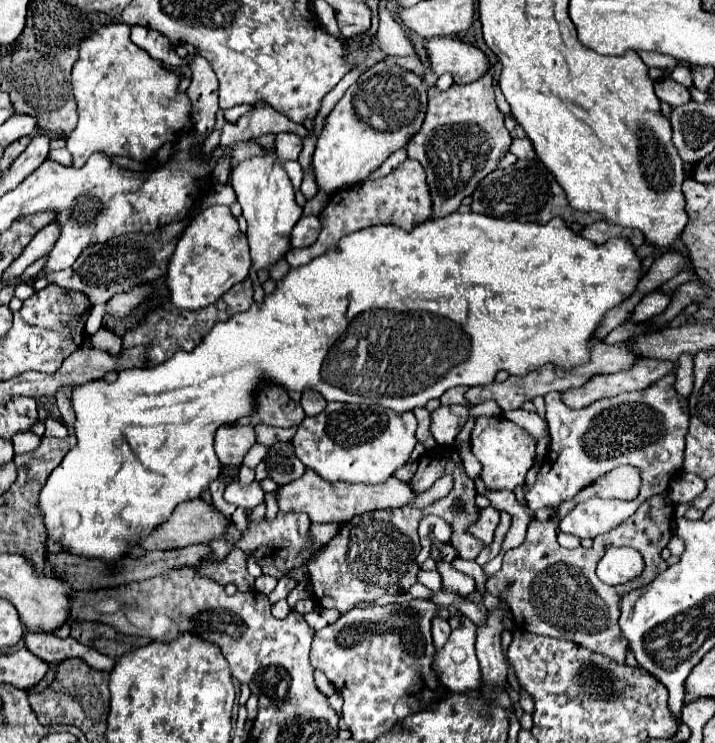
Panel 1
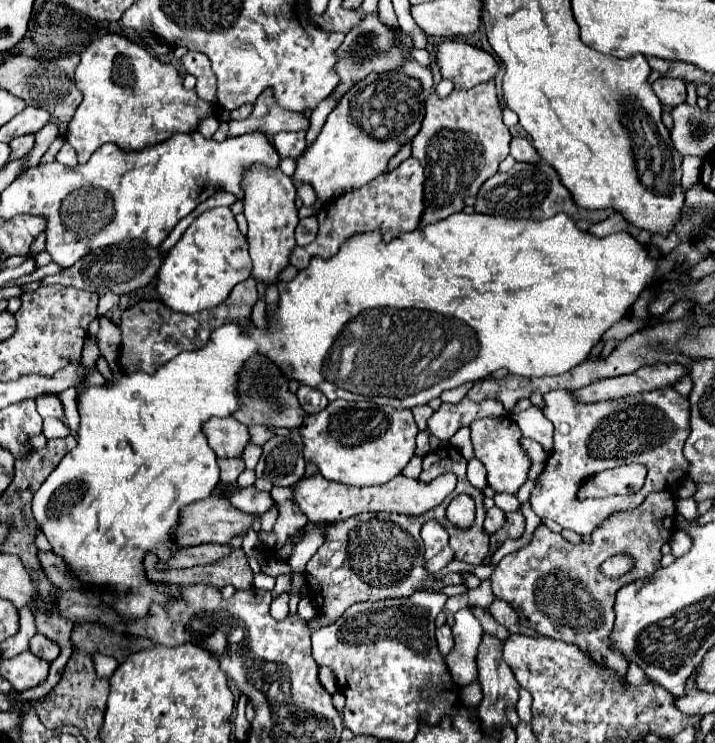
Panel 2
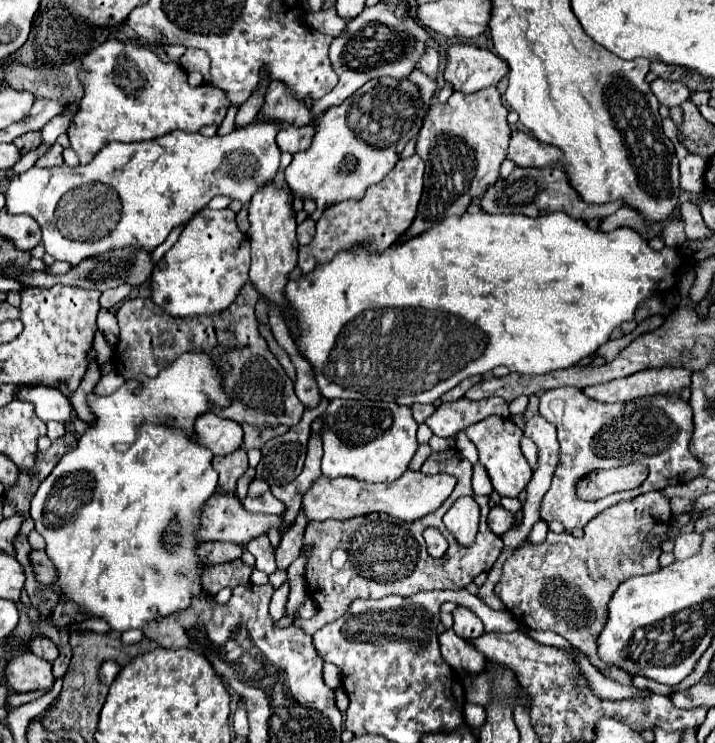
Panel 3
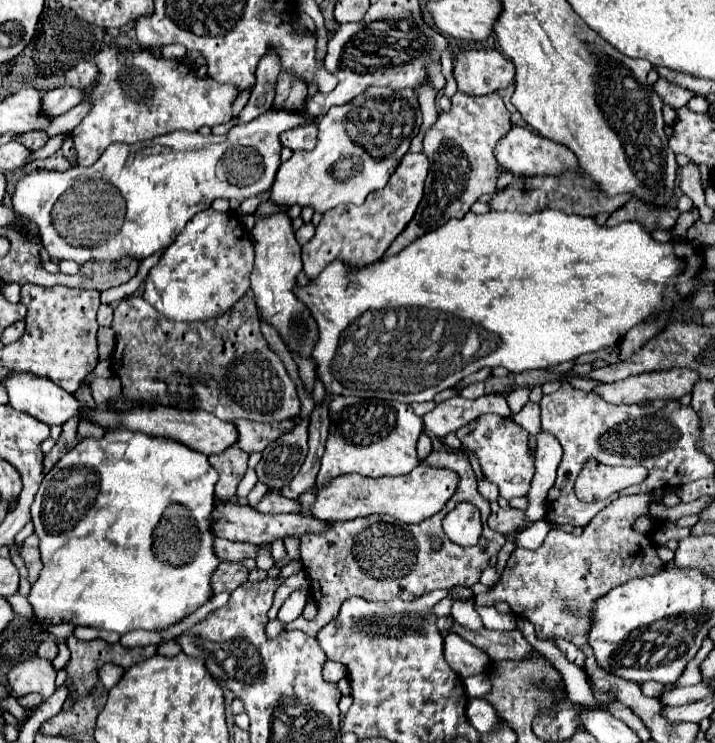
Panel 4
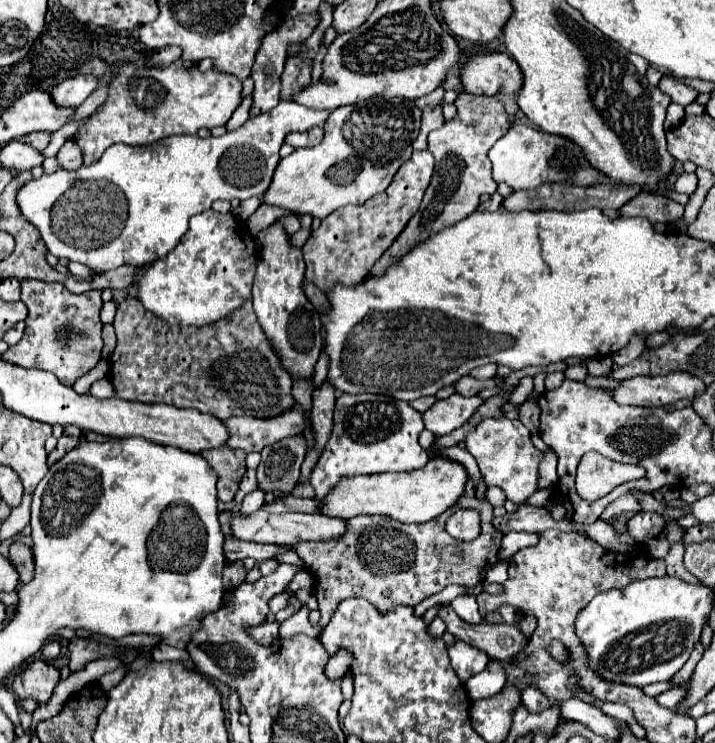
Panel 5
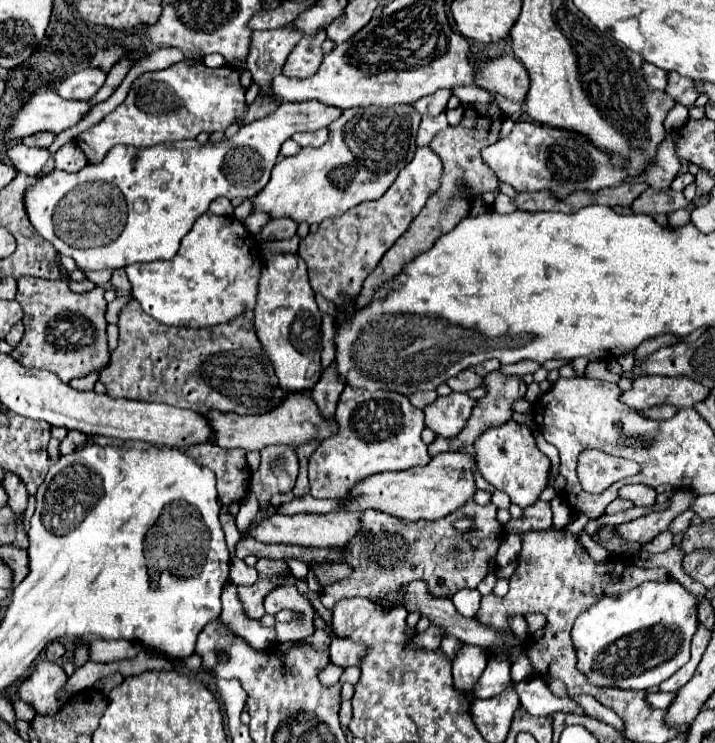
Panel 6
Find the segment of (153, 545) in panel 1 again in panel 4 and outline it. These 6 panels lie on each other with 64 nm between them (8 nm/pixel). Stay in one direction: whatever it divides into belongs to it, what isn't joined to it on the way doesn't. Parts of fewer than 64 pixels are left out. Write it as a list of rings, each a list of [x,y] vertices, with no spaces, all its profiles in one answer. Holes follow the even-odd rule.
[[[216,500],[216,510],[212,510],[212,530],[218,538],[226,538],[232,542],[250,542],[250,544],[262,544],[262,542],[274,542],[276,538],[286,538],[290,534],[306,534],[306,532],[320,532],[326,528],[326,522],[314,518],[314,516],[298,516],[298,514],[260,514],[254,512],[248,504],[240,504],[238,500]]]

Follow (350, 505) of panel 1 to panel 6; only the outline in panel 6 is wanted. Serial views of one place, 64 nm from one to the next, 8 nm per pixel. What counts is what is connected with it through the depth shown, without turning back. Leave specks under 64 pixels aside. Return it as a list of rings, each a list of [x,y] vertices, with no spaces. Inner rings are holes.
[[[444,452],[434,456],[426,466],[416,466],[404,472],[382,472],[376,476],[368,476],[366,480],[360,480],[360,484],[352,486],[352,492],[348,492],[346,496],[346,500],[352,500],[352,504],[348,504],[348,508],[344,510],[364,512],[368,508],[374,508],[406,522],[444,518],[464,506],[468,500],[472,500],[476,490],[472,478],[474,464],[476,460],[472,454]]]

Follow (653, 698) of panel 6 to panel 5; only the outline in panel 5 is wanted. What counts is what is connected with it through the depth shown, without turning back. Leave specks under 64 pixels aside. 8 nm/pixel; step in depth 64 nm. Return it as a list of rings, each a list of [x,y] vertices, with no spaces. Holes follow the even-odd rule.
[[[674,688],[674,690],[660,694],[656,700],[658,700],[658,704],[674,710],[676,706],[680,706],[680,700],[684,700],[684,696],[688,696],[688,692],[684,692],[684,688]]]

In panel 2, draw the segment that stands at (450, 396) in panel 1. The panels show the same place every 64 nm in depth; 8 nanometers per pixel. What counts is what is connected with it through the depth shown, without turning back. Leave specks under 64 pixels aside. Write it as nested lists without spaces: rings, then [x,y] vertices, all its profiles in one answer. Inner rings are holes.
[[[464,384],[464,386],[460,386],[460,388],[456,388],[456,390],[448,390],[448,392],[444,392],[442,396],[440,396],[440,400],[442,402],[460,402],[464,396],[466,396],[466,392],[468,392],[468,384]]]

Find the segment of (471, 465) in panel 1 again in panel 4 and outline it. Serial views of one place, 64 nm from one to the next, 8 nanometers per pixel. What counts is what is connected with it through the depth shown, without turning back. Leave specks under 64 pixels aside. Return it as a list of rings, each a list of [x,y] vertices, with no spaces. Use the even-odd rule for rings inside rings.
[[[484,476],[478,478],[478,492],[480,492],[488,502],[496,502],[496,498],[500,496],[500,494],[498,494],[498,488],[496,488],[492,482],[488,482]]]

